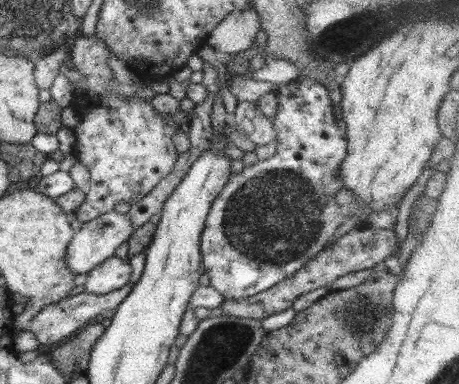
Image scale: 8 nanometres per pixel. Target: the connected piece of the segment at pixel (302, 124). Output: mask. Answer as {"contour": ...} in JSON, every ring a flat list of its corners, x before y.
{"contour":[[296,78,285,84,278,84,275,89,278,99,278,110,276,111,276,118,273,121,275,127,275,143,277,143,277,152,275,156,267,160,260,160,251,167,245,167,240,174,233,174,225,185,225,188,219,193,215,199,209,215,207,216,204,230,200,239,200,252,202,255,203,273,207,274,210,279,210,286,220,293,225,300,235,300,251,297,252,295,261,293,277,283,283,281,287,277,294,275,301,270,309,261,330,243,337,231,337,227,346,219,345,212,335,203,335,196,344,188,343,180,340,179,340,169,343,160,347,157,347,141,341,134,339,127,337,127,337,118,335,118,335,109,331,104,331,99,327,88,316,81,306,78,301,80]]}

